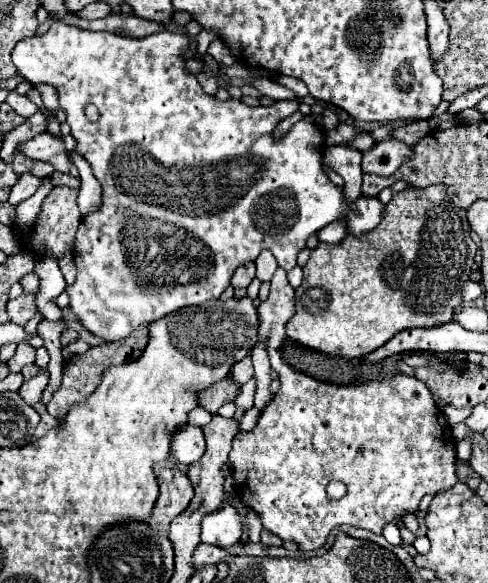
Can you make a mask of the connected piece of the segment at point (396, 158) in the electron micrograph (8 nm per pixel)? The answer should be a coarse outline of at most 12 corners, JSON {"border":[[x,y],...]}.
{"border":[[396,139],[362,151],[362,173],[388,177],[410,157]]}

